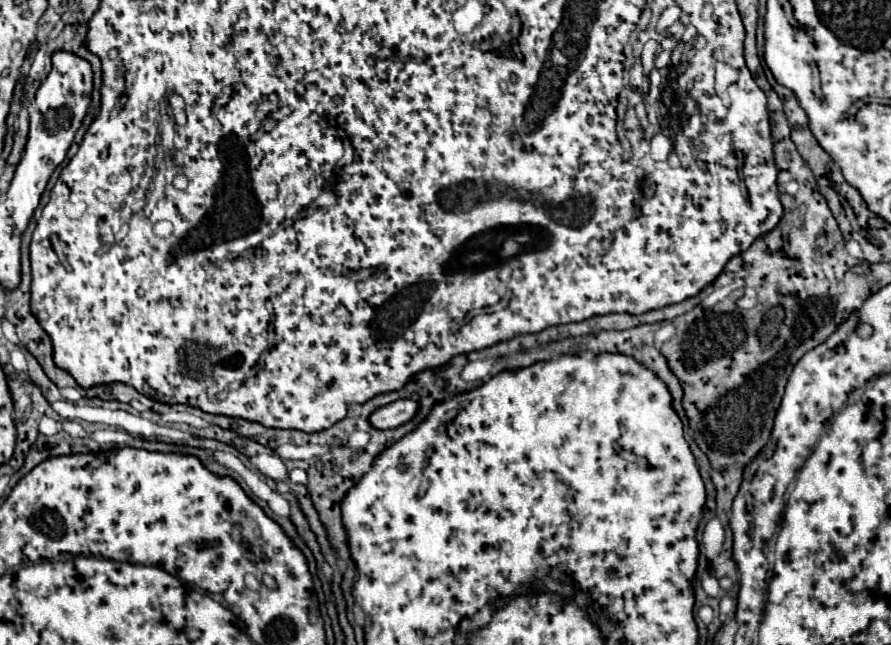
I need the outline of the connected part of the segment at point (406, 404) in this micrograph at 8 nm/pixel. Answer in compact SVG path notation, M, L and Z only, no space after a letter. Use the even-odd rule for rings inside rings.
M399 399L399 401L393 401L389 405L375 409L369 415L369 423L375 429L393 429L393 427L399 427L399 425L407 423L409 419L413 419L415 413L417 413L417 401Z

